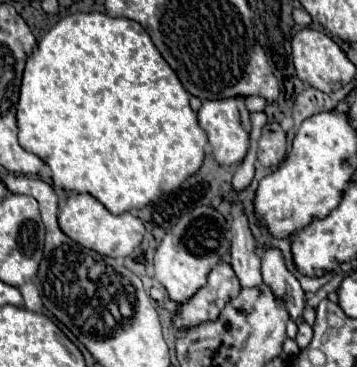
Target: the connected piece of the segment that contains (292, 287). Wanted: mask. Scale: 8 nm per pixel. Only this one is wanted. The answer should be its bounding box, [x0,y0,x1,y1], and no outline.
[262,249,306,319]

